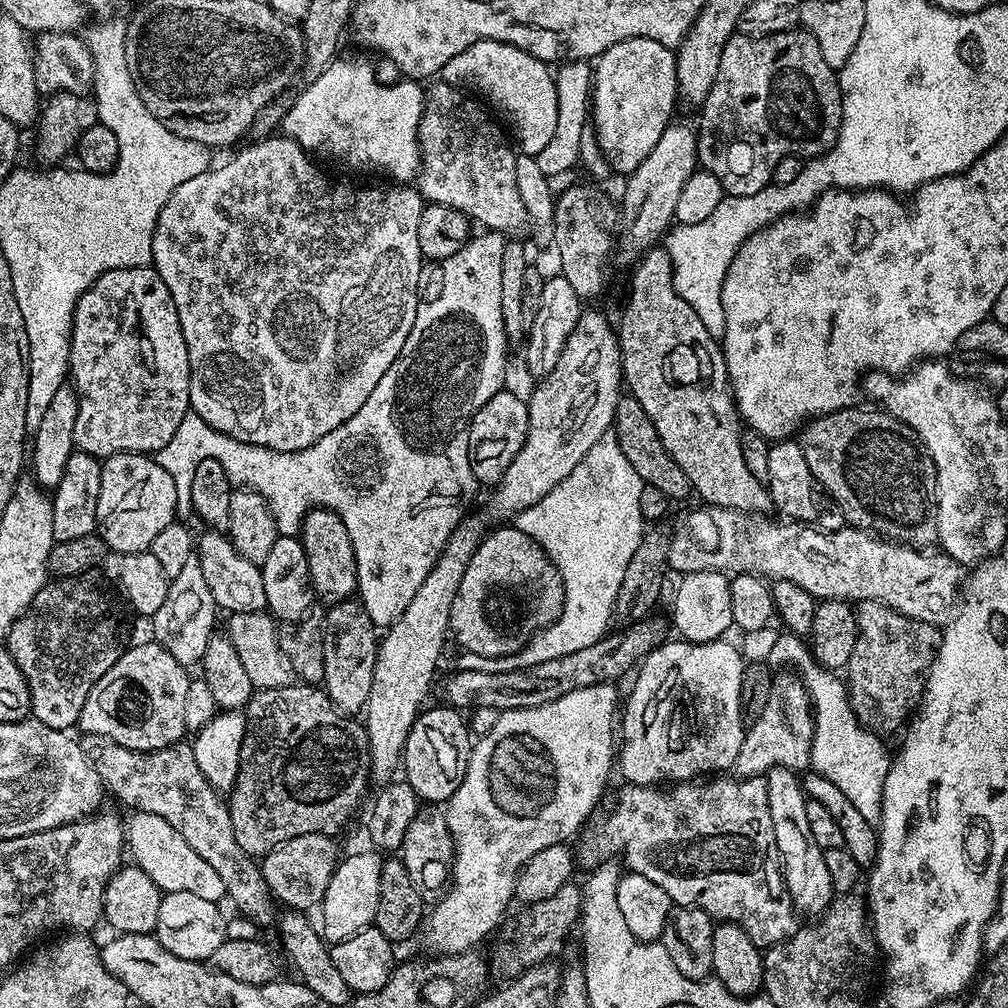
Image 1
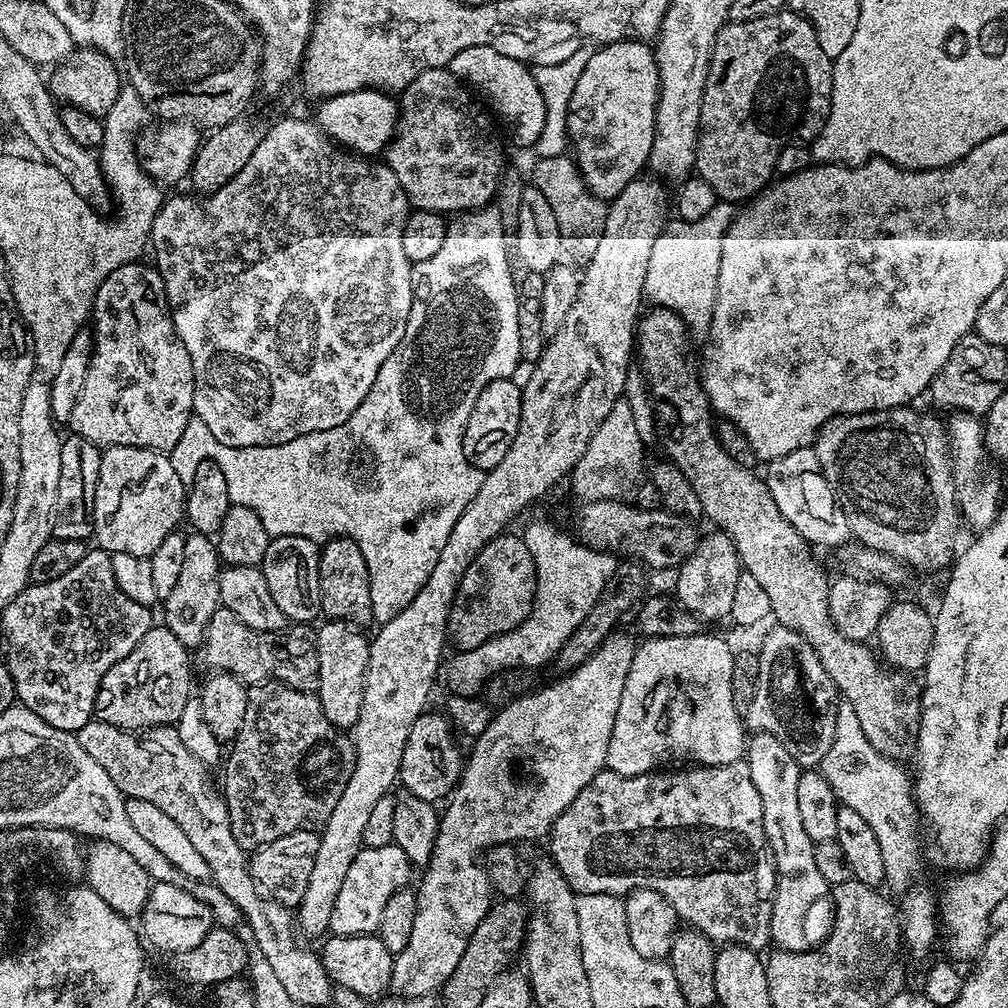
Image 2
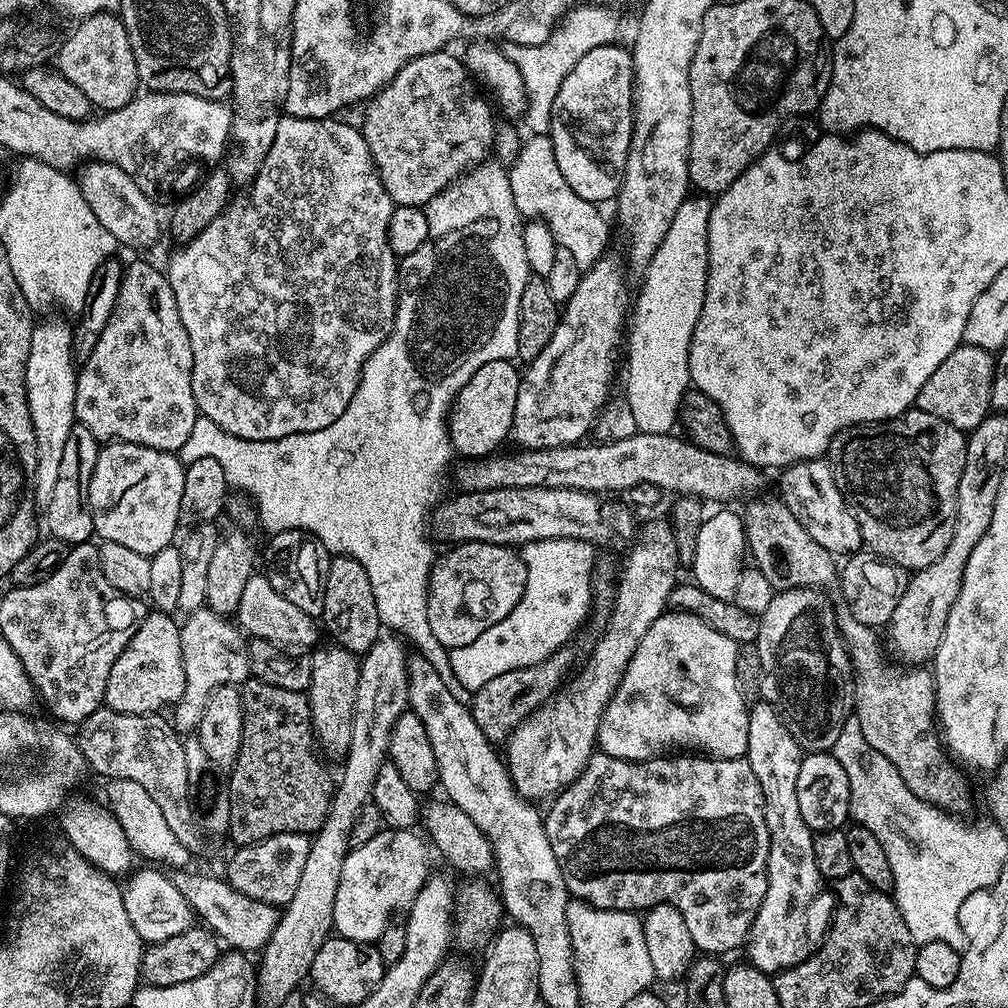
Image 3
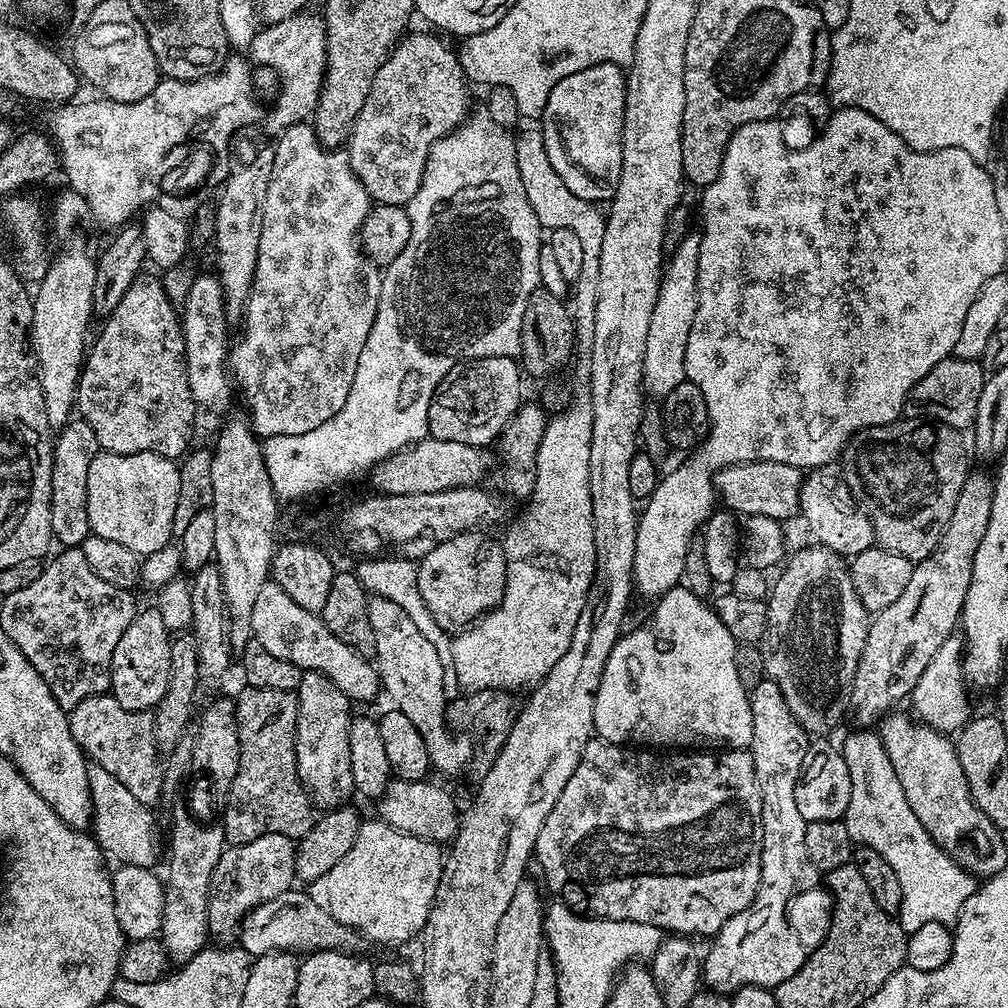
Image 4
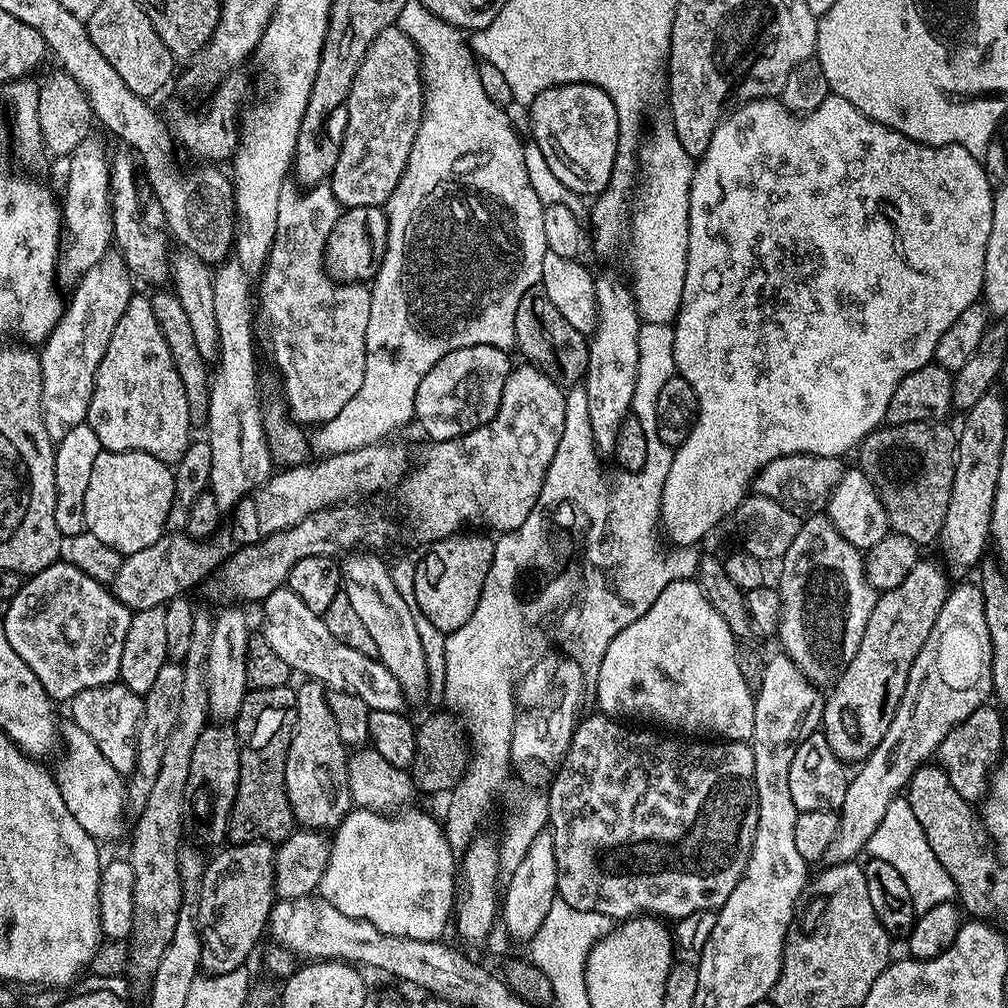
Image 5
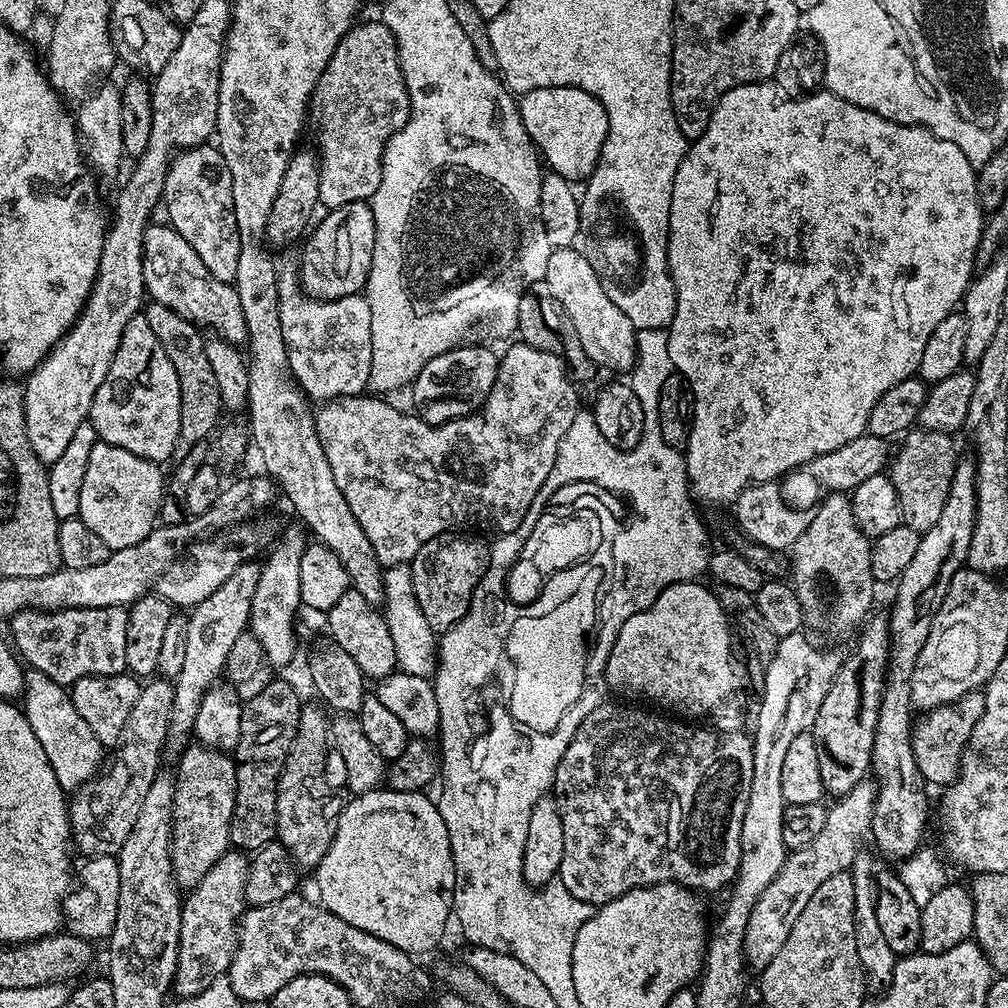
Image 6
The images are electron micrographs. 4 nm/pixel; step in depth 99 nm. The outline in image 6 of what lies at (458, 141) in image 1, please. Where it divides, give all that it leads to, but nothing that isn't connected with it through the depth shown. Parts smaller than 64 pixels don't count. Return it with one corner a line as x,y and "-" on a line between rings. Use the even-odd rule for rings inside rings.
379,19
365,24
353,23
338,42
328,68
320,75
310,99
310,120
316,123
316,140
320,143
320,204
331,210
359,200
371,201
382,180
382,158
388,140
408,121
410,98
402,74
394,34

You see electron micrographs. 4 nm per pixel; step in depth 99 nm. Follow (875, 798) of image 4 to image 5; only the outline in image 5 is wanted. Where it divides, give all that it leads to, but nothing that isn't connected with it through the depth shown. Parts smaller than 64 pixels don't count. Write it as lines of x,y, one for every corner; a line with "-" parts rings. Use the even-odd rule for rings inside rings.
897,798
886,806
886,814
878,828
868,839
867,855
874,860
890,862
910,889
910,898
914,902
914,910
919,914
939,904
950,904
957,899
954,878
946,874
942,862
934,858
934,850
926,842
926,834
922,834
922,826
918,826
918,818
914,818
914,810
908,805
907,799

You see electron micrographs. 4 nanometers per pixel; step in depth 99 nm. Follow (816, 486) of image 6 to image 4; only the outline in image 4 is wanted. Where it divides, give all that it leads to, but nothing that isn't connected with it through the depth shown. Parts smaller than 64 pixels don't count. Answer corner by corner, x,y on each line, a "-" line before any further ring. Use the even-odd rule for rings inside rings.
751,460
745,464
731,464
720,469
714,477
714,488
723,507
741,517
765,516
788,522
800,511
800,488
804,485
805,473
786,462

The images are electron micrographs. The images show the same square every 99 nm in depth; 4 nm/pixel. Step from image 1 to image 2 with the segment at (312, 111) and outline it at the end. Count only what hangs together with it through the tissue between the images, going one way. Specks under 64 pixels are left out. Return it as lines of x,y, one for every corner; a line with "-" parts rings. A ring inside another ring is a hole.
364,88
322,99
318,104
320,109
314,115
315,123
338,144
365,158
375,157
375,152
383,153
387,149
396,134
398,104
393,97
391,100
388,96
392,97
387,91

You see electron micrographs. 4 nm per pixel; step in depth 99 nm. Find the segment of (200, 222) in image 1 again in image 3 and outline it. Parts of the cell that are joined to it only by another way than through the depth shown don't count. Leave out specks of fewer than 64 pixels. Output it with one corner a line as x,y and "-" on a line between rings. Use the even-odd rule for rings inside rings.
285,115
278,126
278,134
274,138
273,145
264,155
264,161
250,181
250,187
252,189
249,190
248,197
245,198
244,205
241,208
236,205
236,202
229,203
220,216
214,218
214,222
210,222
210,226
206,226
206,230
202,230
202,234
198,234
193,240
179,245
180,249
168,260
166,275
170,282
170,290
174,290
174,302
178,306
178,318
182,318
182,326
186,326
186,334
190,338
190,350
194,350
192,389
194,390
199,415
210,418
210,422
214,422
222,430
226,430
226,434
234,434
243,440
277,440
278,438
286,438
290,434
322,430
326,426
330,426
330,422
342,418
346,406
350,406
350,398
354,398
354,390
358,390
358,382
365,362
370,358
370,354
374,354
374,350
378,350
378,346
382,346
382,342
392,333
392,323
396,317
396,297
398,295
398,258
392,252
392,247
388,241
388,227
390,226
394,205
390,194
386,194
386,186
382,186
380,176
376,173
372,155
364,141
363,131
357,125
355,128
352,124
343,124
340,118
311,120
310,118
296,118

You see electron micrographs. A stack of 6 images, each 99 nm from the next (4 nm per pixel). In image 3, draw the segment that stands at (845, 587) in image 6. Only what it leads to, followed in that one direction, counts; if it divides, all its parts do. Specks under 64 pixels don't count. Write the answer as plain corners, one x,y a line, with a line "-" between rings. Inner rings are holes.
815,587
810,588
785,588
777,591
773,595
770,606
761,612
758,619
758,638
754,647
758,650
758,658
762,658
762,678
760,679
760,694
767,703
775,708
776,713
782,718
786,730
798,742
798,746
805,752
831,752
834,742
838,742
838,734
842,734
844,723
850,719
854,712
854,673
852,670
852,660
848,657
848,645
845,644
843,636
840,635
840,626
838,623
838,612
832,609
832,604
824,596
819,596

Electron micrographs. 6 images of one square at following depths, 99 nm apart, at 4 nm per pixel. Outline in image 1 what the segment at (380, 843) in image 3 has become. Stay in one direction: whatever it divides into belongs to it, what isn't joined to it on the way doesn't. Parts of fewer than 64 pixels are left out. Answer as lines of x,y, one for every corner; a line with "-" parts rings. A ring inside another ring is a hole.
367,851
356,852
345,860
343,857
330,878
330,886
326,886
318,911
324,915
322,936
329,945
358,934
375,921
378,910
378,886
382,878
384,860
379,851

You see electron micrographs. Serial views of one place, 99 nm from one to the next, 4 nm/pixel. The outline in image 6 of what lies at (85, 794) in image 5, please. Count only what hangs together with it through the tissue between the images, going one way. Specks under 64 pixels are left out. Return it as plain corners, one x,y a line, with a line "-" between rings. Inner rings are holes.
25,671
23,700
23,714
30,722
30,730
34,730
34,738
38,738
42,750
46,750
46,758
50,758
50,770
54,770
54,778
58,778
65,793
75,792
101,771
105,763
105,745
94,738
94,730
90,730
82,714
74,710
69,689
54,682
54,678
46,678
46,674
41,672

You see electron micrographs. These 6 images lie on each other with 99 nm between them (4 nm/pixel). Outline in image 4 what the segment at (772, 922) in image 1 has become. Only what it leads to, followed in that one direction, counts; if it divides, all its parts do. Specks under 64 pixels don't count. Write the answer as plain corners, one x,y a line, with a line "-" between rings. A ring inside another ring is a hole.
599,738
589,740
586,750
582,750
582,758
578,762
578,766
574,770
574,774
570,774
570,782
566,782
566,790
562,790
562,794
558,794
558,802
554,802
554,810
550,810
550,814
546,818
546,822
540,831
540,837
536,839
536,847
534,849
535,863
540,863
542,871
548,875
548,888
556,895
555,899
559,903
566,905
573,912
587,914
593,918
602,920
625,920
626,922
642,922
649,924
655,928
659,928
668,934
693,934
697,932
700,936
711,938
722,930
722,926
730,918
734,918
734,914
738,914
742,910
746,910
750,906
750,902
754,902
756,891
760,885
760,875
762,874
762,834
764,827
762,826
762,798
760,797
760,787
756,781
756,771
754,770
754,758
751,751
748,750
726,750
724,754
702,754
700,752
678,752
675,753
671,760
662,760
658,756
654,756
653,751
645,750
640,746
625,746
623,744
611,744

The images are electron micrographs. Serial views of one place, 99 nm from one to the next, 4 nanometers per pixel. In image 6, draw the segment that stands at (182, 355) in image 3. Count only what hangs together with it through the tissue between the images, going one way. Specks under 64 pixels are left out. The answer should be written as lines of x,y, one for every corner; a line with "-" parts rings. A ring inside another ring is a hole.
138,314
130,318
130,322
126,322
126,330
122,330
118,350
110,362
110,370
106,370
106,378
102,386
98,386
98,394
94,394
88,420
103,443
113,444
122,450
130,450
130,454
138,454
138,458
146,458
159,465
163,465
164,460
173,459
180,425
178,374
174,374
174,366
170,358
166,358
162,342
158,342
158,337
154,334
154,330
150,330
150,325
146,323
143,314

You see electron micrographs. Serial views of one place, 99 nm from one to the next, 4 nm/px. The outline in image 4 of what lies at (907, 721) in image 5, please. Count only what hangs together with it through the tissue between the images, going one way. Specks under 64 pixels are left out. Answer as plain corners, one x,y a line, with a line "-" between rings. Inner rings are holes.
953,634
946,638
946,642
938,646
938,654
930,658
930,666
922,670
922,678
918,678
910,697
910,705
912,704
913,708
911,711
915,719
945,734
959,733
970,719
970,711
968,712
970,688
964,674
965,647
965,641
959,635

